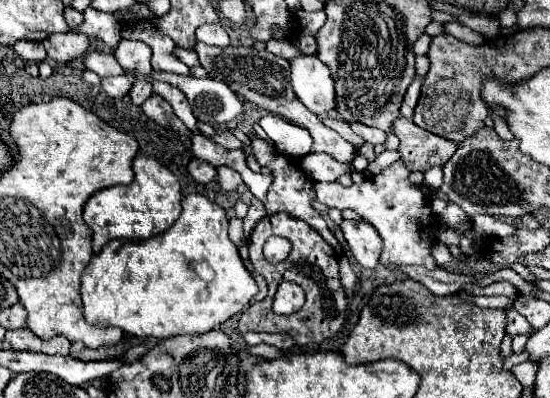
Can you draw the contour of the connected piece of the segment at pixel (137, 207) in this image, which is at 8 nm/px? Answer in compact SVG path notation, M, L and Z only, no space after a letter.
M139 153L133 161L133 169L135 169L135 179L131 185L117 185L117 187L109 187L103 189L99 193L95 193L83 207L83 219L85 223L91 227L93 231L93 253L97 255L103 245L111 239L129 239L129 241L143 241L149 239L153 235L159 235L163 231L167 231L175 219L181 213L181 185L177 181L177 177L157 159L151 159L143 153Z

